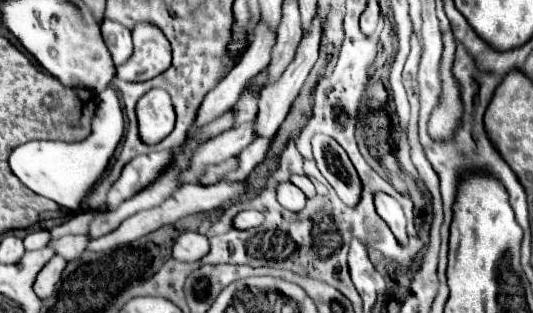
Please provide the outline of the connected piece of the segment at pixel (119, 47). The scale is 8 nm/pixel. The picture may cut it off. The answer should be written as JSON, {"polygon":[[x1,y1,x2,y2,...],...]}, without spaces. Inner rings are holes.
{"polygon":[[105,20,101,24,101,34,103,34,103,42,107,44,115,66,121,66,123,62,127,62,127,58,133,54,133,44,131,44,131,32,113,20]]}

